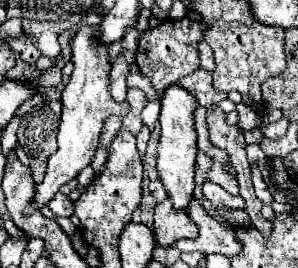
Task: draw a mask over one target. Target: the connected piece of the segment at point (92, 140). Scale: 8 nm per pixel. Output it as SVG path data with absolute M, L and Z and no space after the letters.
M80 27L78 33L72 37L72 63L74 71L70 75L68 85L62 91L62 119L58 127L58 151L50 155L48 167L46 167L46 177L44 181L36 187L34 201L28 205L26 215L30 215L36 209L42 209L58 191L64 183L74 179L80 169L90 165L92 155L98 149L98 137L102 133L102 123L110 115L124 117L130 111L130 105L116 103L108 91L110 87L110 55L108 55L108 45L94 47L92 41L100 43L100 27Z

